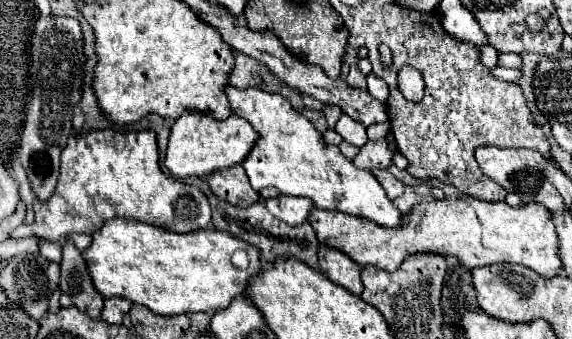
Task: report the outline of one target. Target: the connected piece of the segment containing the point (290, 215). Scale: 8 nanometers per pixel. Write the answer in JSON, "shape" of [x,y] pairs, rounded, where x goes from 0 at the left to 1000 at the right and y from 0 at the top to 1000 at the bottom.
{"shape":[[[484,578],[484,584],[470,584],[463,596],[463,608],[470,614],[470,625],[502,655],[505,667],[519,667],[519,661],[530,661],[537,655],[540,643],[540,625],[547,619],[547,596],[540,584],[516,584],[516,578]]]}

